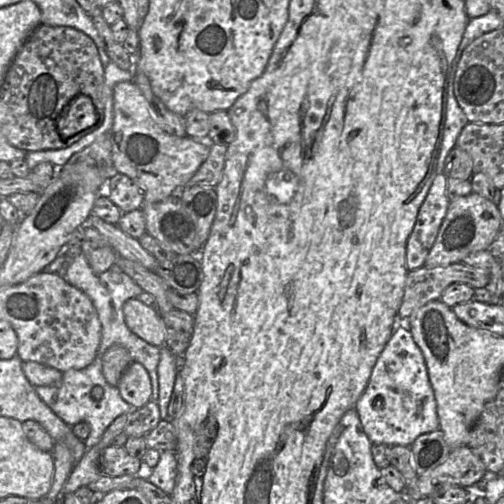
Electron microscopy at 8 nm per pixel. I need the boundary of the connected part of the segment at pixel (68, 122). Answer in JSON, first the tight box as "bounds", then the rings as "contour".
{"bounds":[56,95,96,138],"contour":[[[88,95],[72,98],[57,117],[56,128],[63,138],[69,138],[96,122],[96,108]]]}

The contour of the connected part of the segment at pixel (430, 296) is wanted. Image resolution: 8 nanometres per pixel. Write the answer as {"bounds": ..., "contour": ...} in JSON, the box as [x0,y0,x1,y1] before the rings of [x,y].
{"bounds":[398,262,490,321],"contour":[[[462,262],[434,268],[422,266],[410,270],[398,311],[399,320],[407,321],[418,308],[428,302],[439,300],[444,290],[453,283],[465,283],[475,289],[486,287],[489,281],[490,276],[485,270]]]}

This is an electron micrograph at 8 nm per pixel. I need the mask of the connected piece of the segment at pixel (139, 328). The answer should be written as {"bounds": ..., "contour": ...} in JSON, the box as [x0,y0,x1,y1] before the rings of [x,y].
{"bounds":[123,298,166,347],"contour":[[[136,298],[128,299],[123,305],[127,327],[135,335],[156,347],[166,343],[166,325],[161,314]]]}

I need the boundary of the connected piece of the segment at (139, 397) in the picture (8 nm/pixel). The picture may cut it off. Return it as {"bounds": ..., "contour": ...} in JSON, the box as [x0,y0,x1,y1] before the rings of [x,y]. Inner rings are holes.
{"bounds":[117,361,152,409],"contour":[[[132,361],[117,384],[121,397],[135,409],[146,405],[152,396],[152,384],[145,367]]]}

